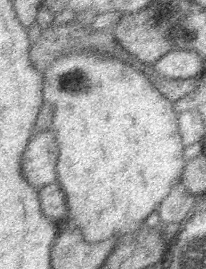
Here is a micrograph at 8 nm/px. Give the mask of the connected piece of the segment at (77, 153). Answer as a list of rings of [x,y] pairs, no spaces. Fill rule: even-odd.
[[[92,49],[63,52],[45,72],[46,103],[58,107],[53,129],[61,144],[59,181],[68,194],[71,209],[71,219],[64,227],[80,228],[92,244],[114,236],[124,239],[146,225],[146,219],[159,211],[162,202],[185,177],[188,161],[184,157],[186,145],[180,133],[181,114],[146,72],[112,54]],[[72,81],[78,81],[77,89],[72,87]]]

